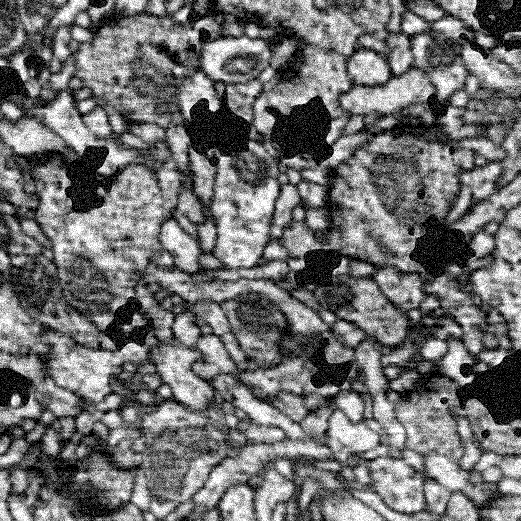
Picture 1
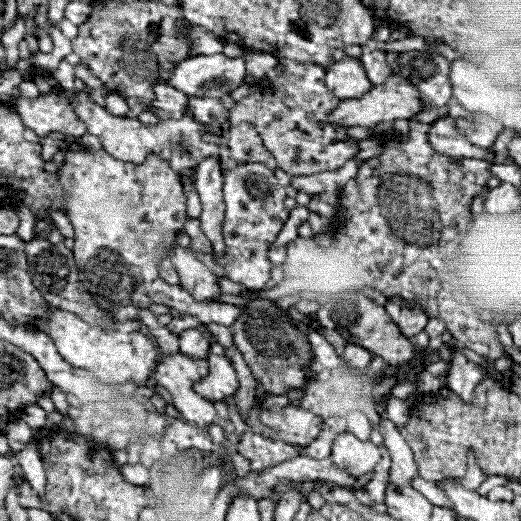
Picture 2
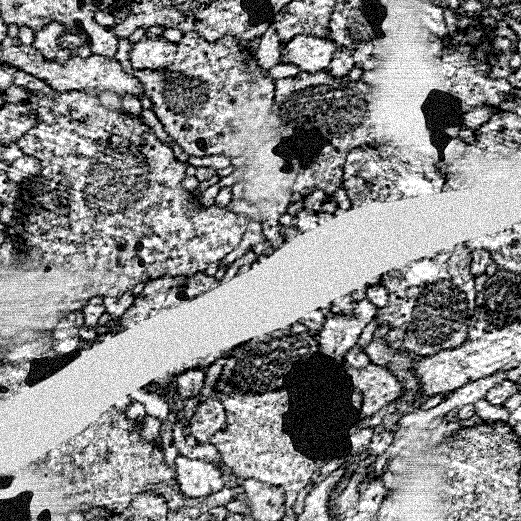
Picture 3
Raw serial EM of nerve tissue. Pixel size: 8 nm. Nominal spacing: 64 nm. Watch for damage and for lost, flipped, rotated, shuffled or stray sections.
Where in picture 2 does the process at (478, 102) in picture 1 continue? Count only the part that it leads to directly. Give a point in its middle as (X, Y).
(483, 131)

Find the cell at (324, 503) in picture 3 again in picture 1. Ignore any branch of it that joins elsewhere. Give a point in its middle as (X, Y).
(237, 505)

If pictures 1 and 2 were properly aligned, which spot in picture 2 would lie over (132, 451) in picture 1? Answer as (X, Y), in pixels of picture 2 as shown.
(140, 471)

